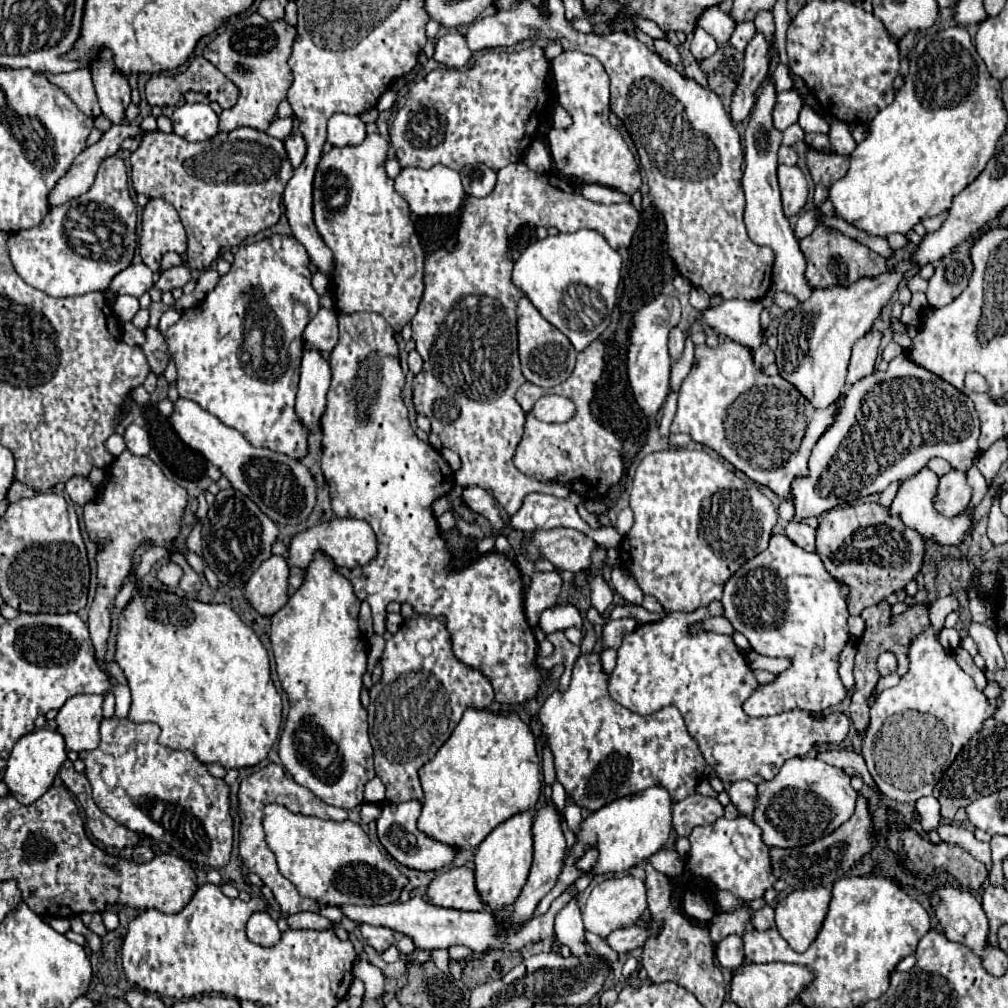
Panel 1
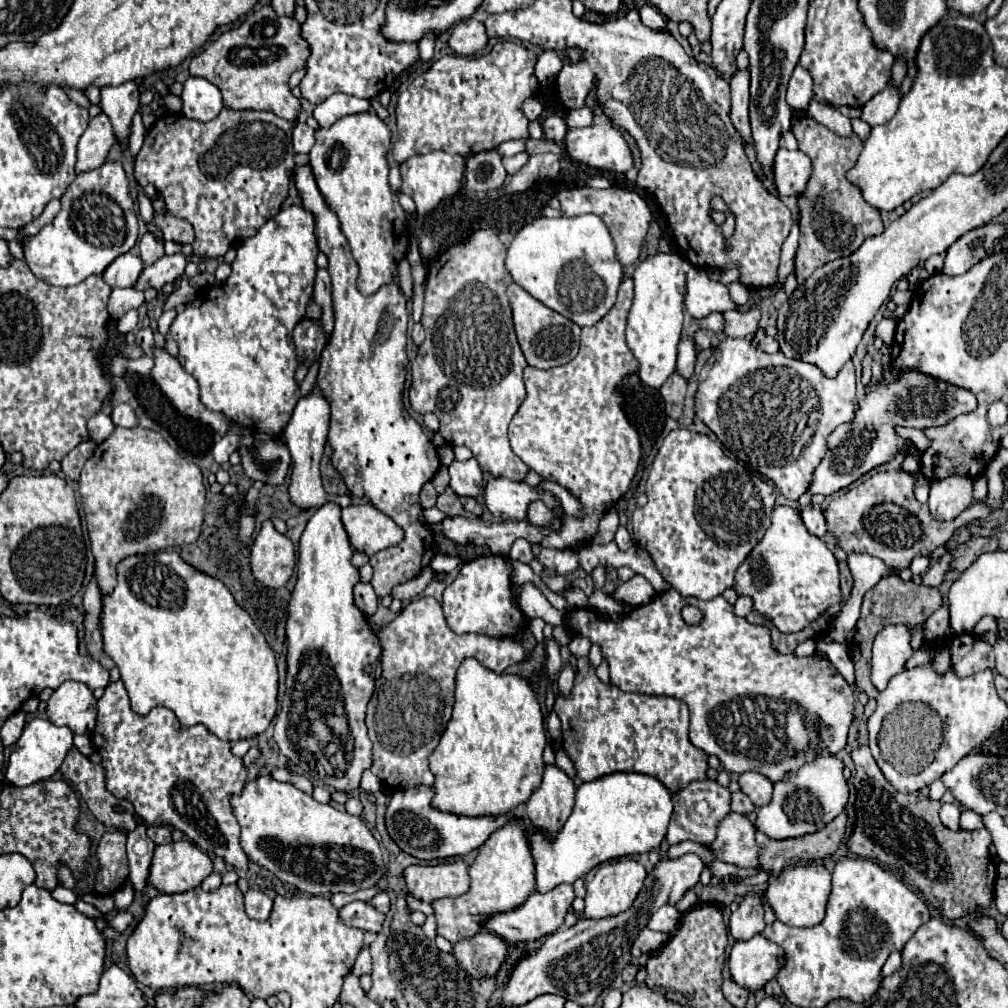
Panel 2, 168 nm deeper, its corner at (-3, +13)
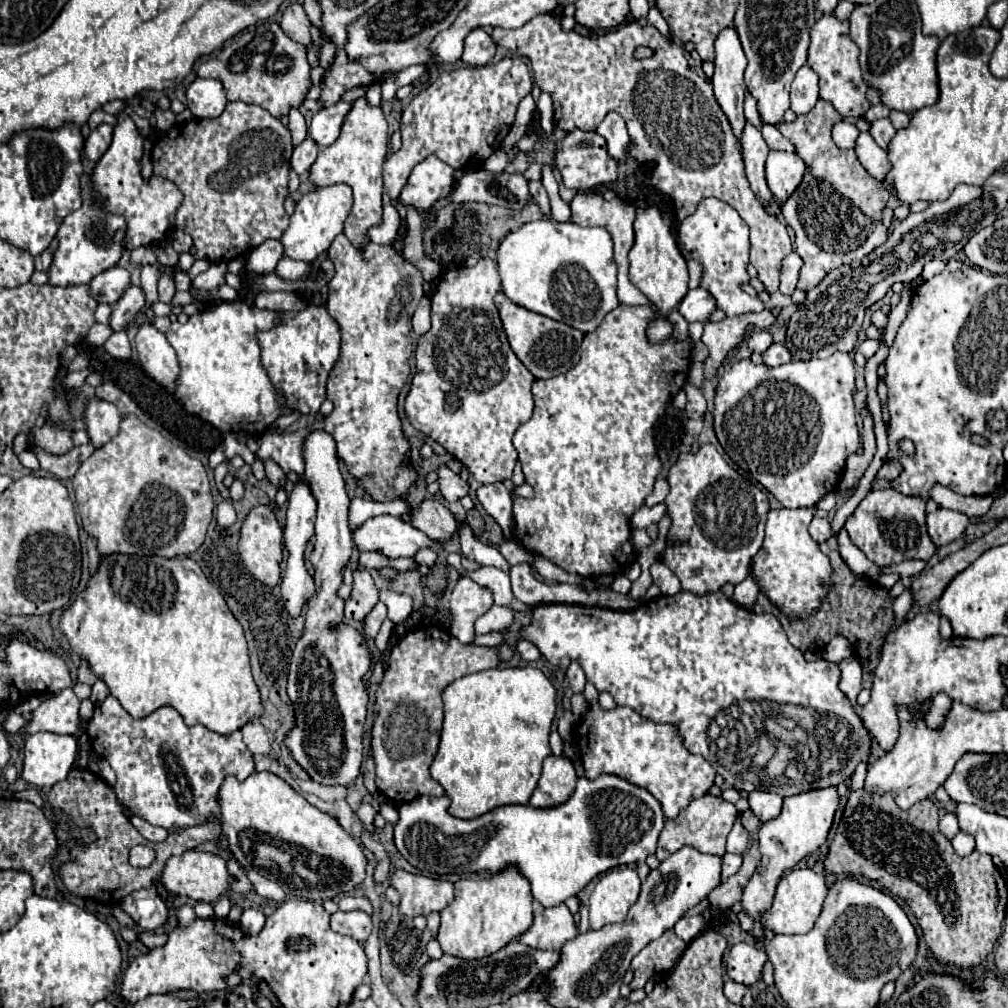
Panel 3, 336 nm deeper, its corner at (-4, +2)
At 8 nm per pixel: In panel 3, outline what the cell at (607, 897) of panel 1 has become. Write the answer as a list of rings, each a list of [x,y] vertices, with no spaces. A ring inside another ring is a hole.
[[[615,867],[601,875],[599,883],[595,885],[589,897],[589,925],[591,929],[601,929],[609,923],[621,923],[627,917],[629,907],[639,897],[639,877],[633,867]]]

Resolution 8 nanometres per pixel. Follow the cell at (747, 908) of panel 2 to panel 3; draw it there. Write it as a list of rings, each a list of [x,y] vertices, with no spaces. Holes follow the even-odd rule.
[[[837,787],[811,789],[811,791],[799,793],[799,795],[785,797],[781,813],[775,819],[761,825],[761,829],[759,829],[759,849],[761,849],[763,857],[761,857],[757,875],[747,883],[747,887],[743,891],[743,897],[741,897],[743,913],[753,919],[753,929],[749,931],[749,935],[755,941],[759,941],[765,933],[761,915],[771,907],[781,875],[787,869],[791,869],[797,861],[801,861],[805,855],[817,851],[827,841],[827,835],[829,835],[829,829],[833,825],[837,809],[839,809]]]

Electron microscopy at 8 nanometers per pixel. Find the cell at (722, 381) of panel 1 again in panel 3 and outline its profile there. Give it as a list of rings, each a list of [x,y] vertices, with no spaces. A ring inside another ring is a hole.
[[[837,353],[823,361],[791,361],[771,369],[765,363],[755,365],[751,359],[741,359],[719,379],[713,429],[731,461],[743,459],[751,477],[773,493],[783,507],[813,507],[825,493],[833,491],[833,483],[843,471],[847,457],[859,449],[853,389],[855,363],[849,353]]]

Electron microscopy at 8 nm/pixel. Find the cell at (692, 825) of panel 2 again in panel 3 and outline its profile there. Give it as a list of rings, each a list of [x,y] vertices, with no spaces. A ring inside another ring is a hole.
[[[703,795],[699,799],[693,799],[675,819],[667,819],[665,821],[665,829],[659,835],[659,843],[657,843],[657,851],[655,857],[659,861],[665,861],[669,855],[673,855],[675,851],[679,851],[681,847],[689,845],[701,853],[709,853],[709,855],[725,855],[725,843],[727,843],[727,835],[731,831],[731,827],[735,825],[737,819],[737,809],[733,803],[715,797],[715,795]]]

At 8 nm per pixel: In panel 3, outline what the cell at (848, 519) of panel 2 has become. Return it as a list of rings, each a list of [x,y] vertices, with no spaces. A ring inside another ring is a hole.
[[[873,489],[867,497],[857,505],[855,513],[847,519],[845,529],[851,541],[879,567],[899,565],[909,559],[931,559],[937,551],[937,545],[931,541],[925,527],[925,499],[903,495],[889,489]]]

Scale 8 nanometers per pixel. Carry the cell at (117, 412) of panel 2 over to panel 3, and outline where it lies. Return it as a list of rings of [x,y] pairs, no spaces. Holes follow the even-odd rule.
[[[93,399],[85,409],[85,419],[87,419],[87,433],[91,437],[91,443],[95,447],[101,447],[117,435],[123,417],[113,403]]]

